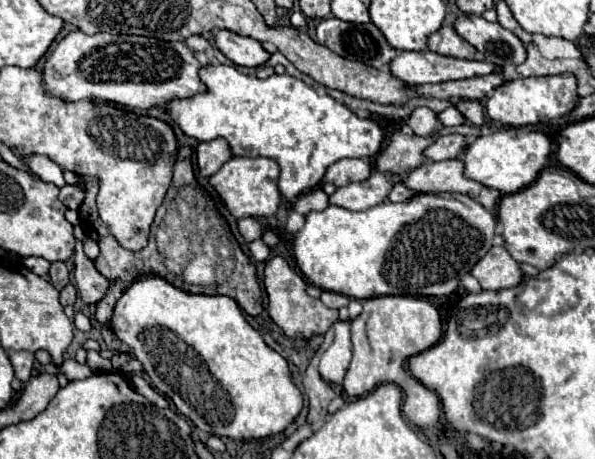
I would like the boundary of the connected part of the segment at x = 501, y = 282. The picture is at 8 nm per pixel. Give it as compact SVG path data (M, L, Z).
M491 247L489 253L473 267L471 275L479 279L483 289L517 287L523 279L521 265L507 253L505 247Z

